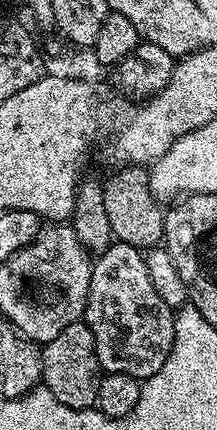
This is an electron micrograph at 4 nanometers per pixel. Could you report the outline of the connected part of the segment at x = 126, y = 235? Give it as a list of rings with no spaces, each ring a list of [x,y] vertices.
[[[125,164],[103,182],[103,208],[107,208],[107,220],[111,224],[114,239],[131,244],[135,249],[148,252],[162,245],[165,237],[165,216],[162,203],[149,188],[149,170],[141,164]]]

